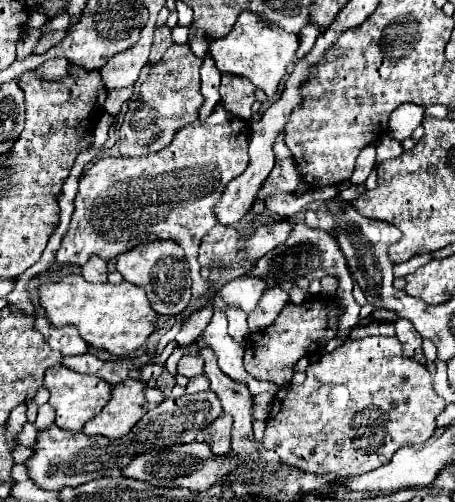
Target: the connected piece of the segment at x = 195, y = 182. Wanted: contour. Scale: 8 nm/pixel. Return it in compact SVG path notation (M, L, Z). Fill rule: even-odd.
M222 106L208 120L196 120L174 134L174 140L156 154L140 158L102 158L82 178L74 200L70 228L56 254L60 264L86 264L92 254L104 260L152 240L174 240L186 250L193 297L203 296L210 281L200 274L196 260L202 238L218 224L214 206L224 186L248 166L248 122Z

